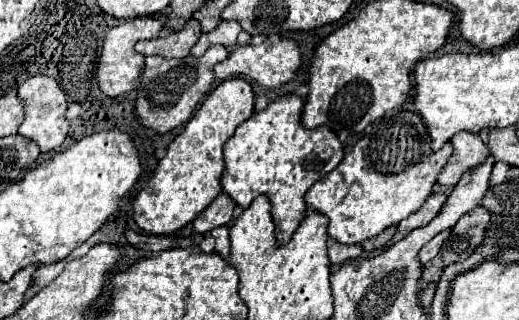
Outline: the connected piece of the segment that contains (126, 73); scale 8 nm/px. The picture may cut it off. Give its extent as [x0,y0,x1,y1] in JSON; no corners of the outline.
[98,17,162,97]

